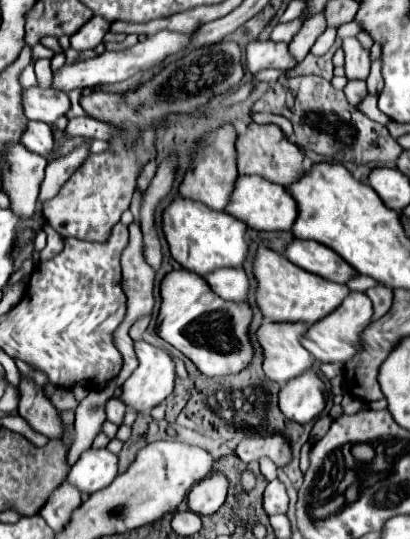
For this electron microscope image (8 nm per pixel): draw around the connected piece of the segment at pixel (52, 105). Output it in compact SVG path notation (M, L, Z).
M43 88L23 90L23 110L29 120L55 124L57 118L67 116L69 108L71 102L65 92L43 90Z

